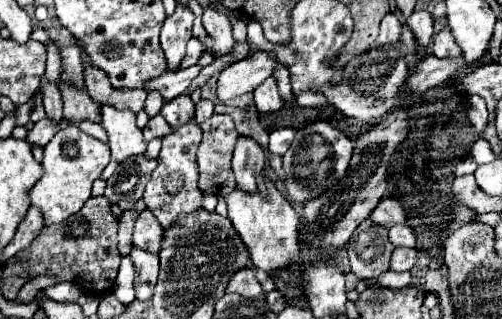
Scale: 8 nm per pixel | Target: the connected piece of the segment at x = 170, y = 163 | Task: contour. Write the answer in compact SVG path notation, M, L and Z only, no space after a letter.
M189 121L187 125L181 125L171 135L163 137L163 147L157 157L157 169L151 173L151 179L145 189L145 203L151 209L151 213L157 217L163 229L169 229L177 223L179 215L189 215L197 209L201 209L203 193L197 187L197 165L195 165L195 153L201 141L201 129L197 121Z

